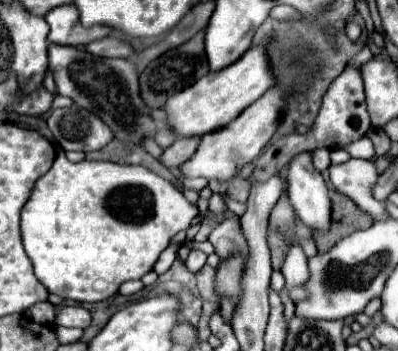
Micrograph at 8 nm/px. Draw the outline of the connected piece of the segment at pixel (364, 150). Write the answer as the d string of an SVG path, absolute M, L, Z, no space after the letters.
M363 136L359 140L356 140L345 147L345 150L349 152L353 158L362 158L370 160L375 154L374 146L371 140Z

